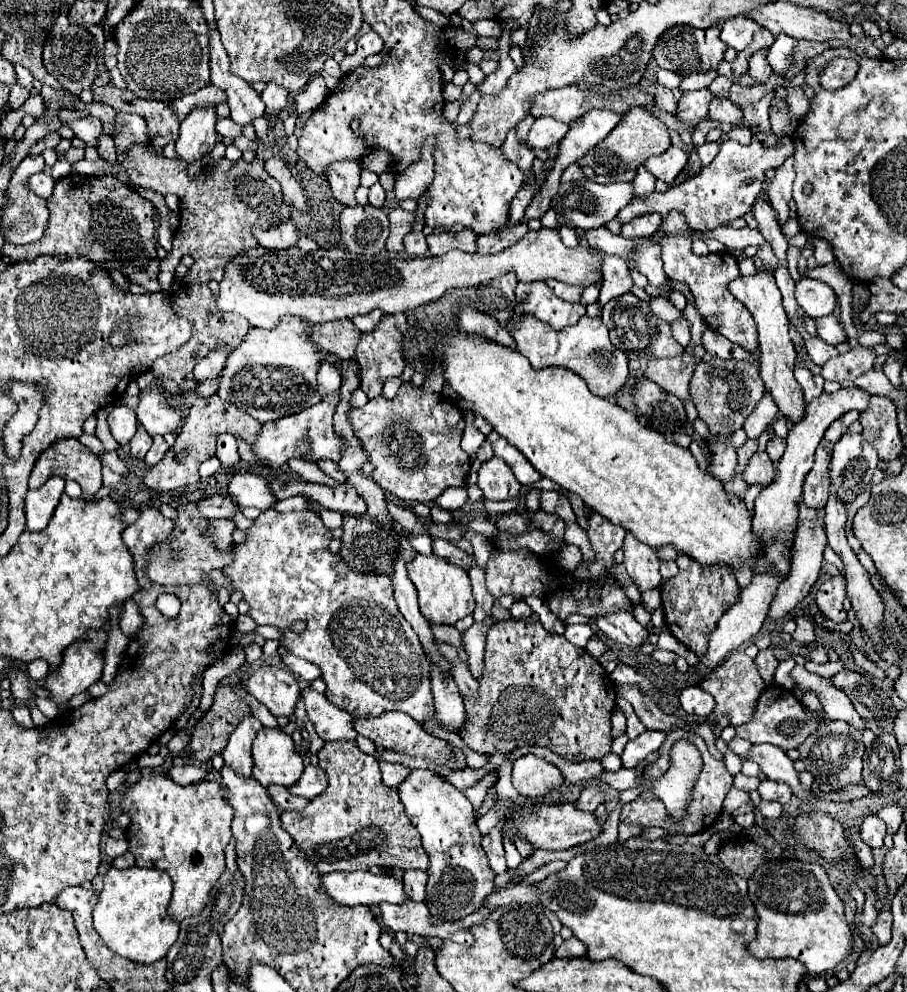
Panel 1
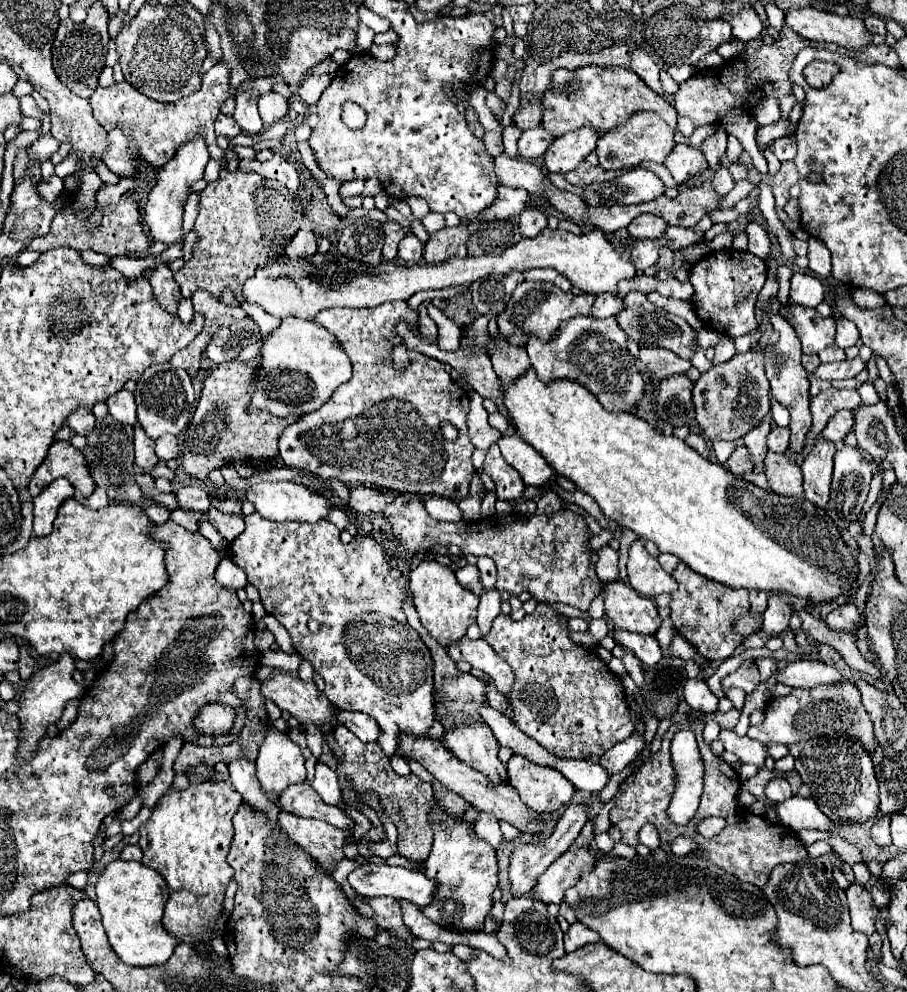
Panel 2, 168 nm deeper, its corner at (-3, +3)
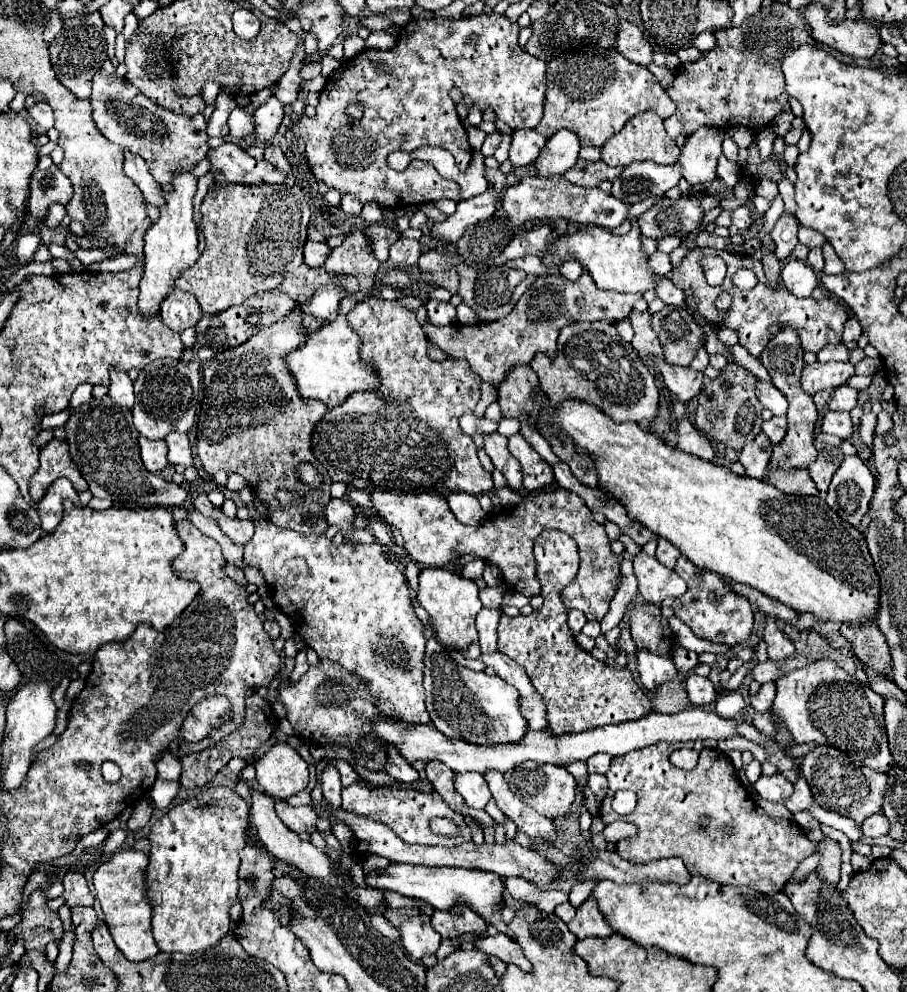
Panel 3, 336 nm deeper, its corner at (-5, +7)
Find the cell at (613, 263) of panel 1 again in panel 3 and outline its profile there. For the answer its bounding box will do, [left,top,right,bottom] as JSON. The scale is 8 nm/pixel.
[655,276,685,306]

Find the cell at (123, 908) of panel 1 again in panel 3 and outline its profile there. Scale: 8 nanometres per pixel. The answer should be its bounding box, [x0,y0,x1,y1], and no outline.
[93,850,159,962]

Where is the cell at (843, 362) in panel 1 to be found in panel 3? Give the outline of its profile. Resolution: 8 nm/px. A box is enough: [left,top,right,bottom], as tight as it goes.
[801,362,855,394]

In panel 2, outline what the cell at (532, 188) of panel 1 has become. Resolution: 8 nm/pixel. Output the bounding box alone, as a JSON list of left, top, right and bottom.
[475,186,529,222]

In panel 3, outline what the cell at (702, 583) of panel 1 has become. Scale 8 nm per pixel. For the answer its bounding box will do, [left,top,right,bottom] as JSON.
[673,556,753,644]

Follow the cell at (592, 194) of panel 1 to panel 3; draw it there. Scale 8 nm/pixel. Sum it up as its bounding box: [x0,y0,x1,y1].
[611,162,681,202]

